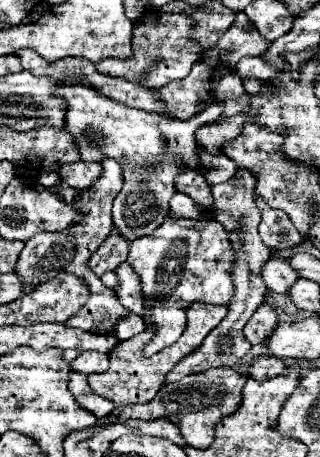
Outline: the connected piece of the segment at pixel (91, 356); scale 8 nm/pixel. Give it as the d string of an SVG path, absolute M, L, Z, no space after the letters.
M84 351L84 353L80 353L70 363L70 367L74 371L84 373L84 375L88 375L88 373L102 373L102 371L108 369L108 365L110 365L108 355L106 353L100 353L100 351Z

